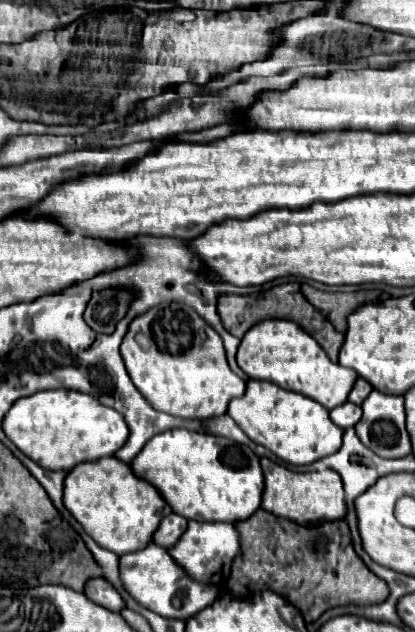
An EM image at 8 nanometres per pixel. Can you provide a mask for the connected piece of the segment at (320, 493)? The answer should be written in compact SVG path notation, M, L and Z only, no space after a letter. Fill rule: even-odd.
M274 462L264 464L264 492L262 492L262 508L278 518L288 518L298 524L322 522L322 520L340 520L344 516L344 492L342 480L338 480L336 472L290 472L284 466Z

